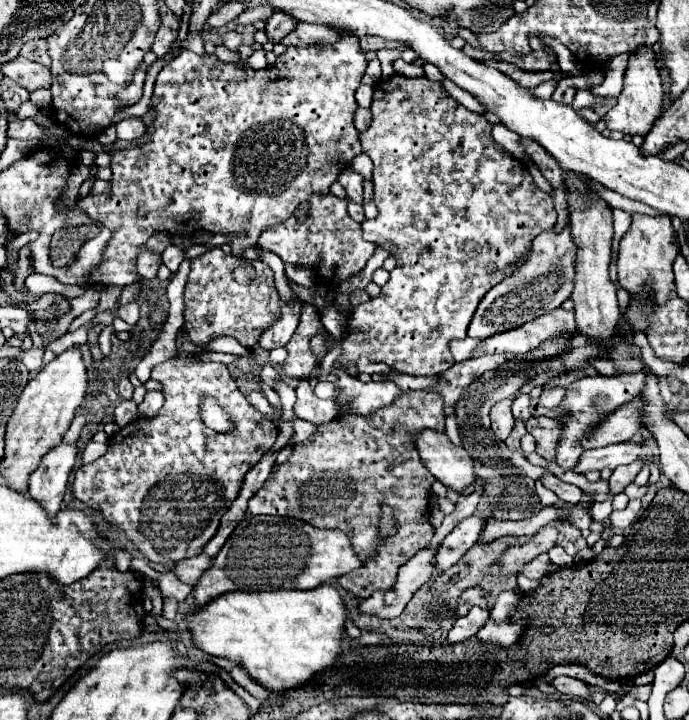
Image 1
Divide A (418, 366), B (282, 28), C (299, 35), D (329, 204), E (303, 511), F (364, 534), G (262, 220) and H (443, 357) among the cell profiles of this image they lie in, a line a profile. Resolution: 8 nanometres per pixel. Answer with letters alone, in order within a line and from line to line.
A H
B
C
D
E F
G

